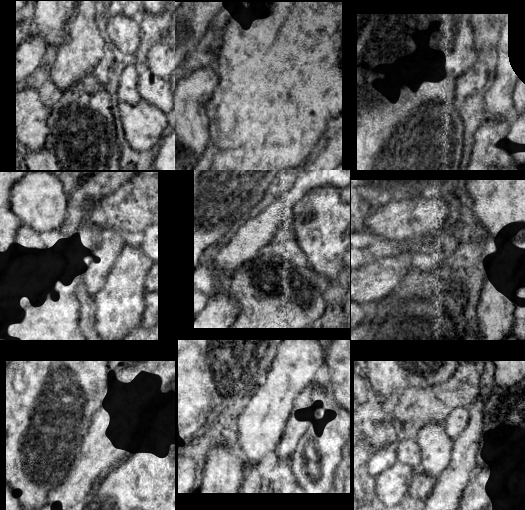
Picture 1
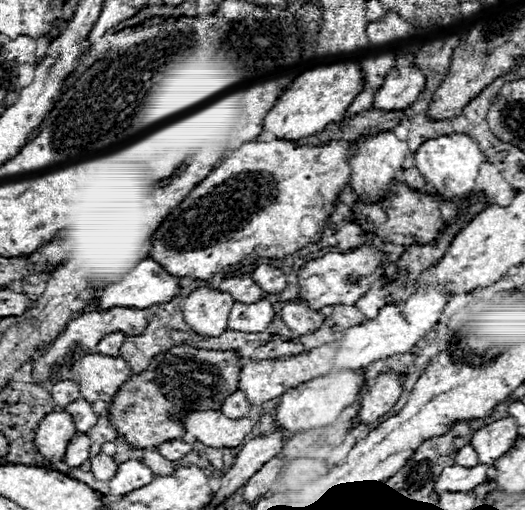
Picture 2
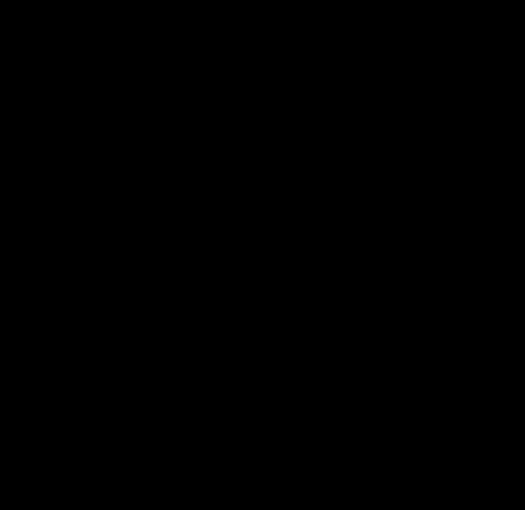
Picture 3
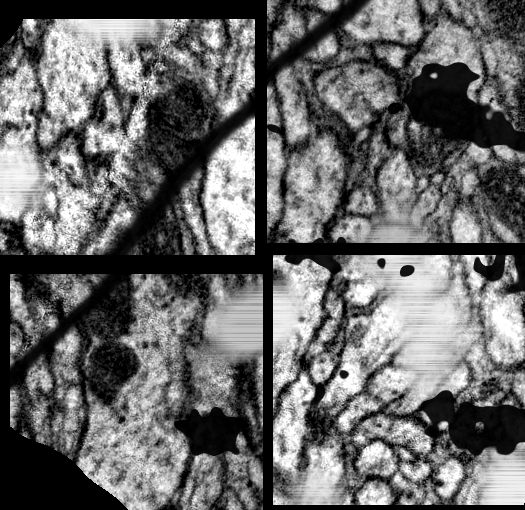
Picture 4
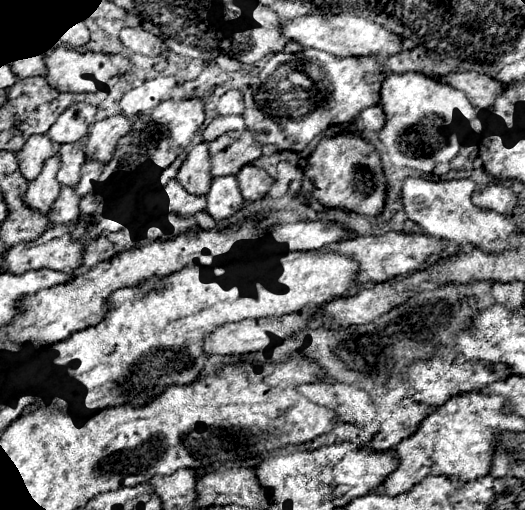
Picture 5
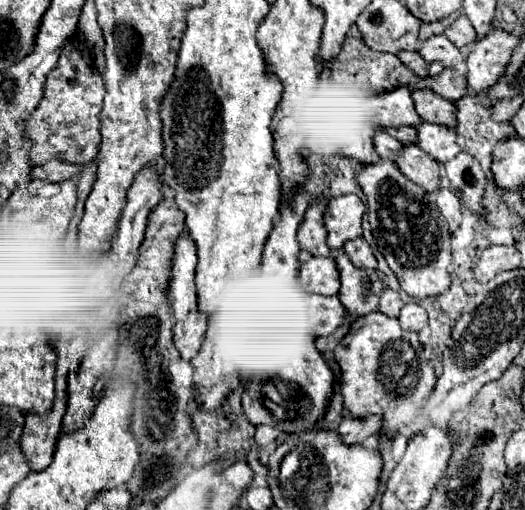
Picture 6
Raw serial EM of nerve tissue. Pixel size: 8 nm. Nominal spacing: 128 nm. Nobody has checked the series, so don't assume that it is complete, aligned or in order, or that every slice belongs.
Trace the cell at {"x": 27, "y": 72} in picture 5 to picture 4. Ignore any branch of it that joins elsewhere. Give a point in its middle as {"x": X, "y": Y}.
{"x": 524, "y": 389}

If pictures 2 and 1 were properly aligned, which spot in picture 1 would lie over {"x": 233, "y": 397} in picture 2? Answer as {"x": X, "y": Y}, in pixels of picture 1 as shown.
{"x": 60, "y": 113}

